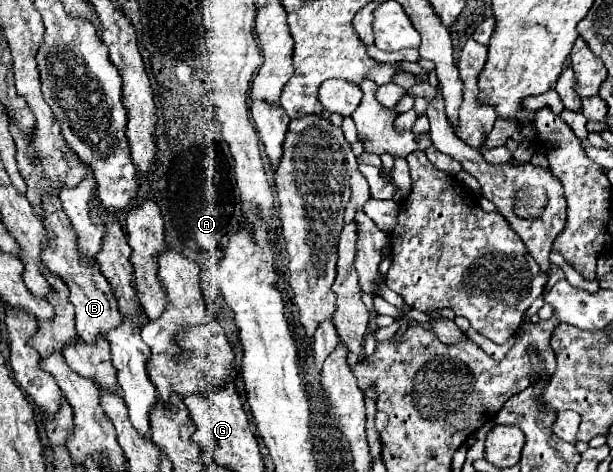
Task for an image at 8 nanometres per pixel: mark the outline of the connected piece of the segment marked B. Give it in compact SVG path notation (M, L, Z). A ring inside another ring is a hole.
M52 188L42 200L42 224L46 230L46 242L42 244L42 262L50 272L54 272L56 276L60 276L66 282L66 286L70 290L68 300L74 306L76 334L84 342L92 344L92 340L96 340L98 334L106 334L108 328L114 328L122 320L114 292L108 286L108 280L104 278L102 272L100 272L100 276L92 276L92 268L88 268L88 264L84 264L84 260L80 260L80 254L76 252L76 246L72 244L72 228L68 228L68 220L64 220L64 210L60 208L56 188Z

